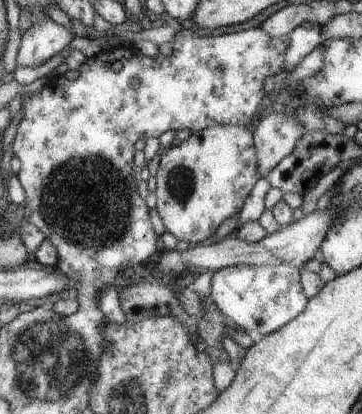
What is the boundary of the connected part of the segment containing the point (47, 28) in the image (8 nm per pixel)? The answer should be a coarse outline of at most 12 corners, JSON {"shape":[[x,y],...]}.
{"shape":[[50,18],[21,37],[16,65],[35,68],[72,35]]}

